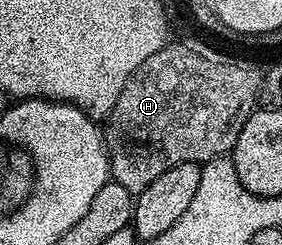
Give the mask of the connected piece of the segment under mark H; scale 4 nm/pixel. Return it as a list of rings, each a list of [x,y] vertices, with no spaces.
[[[197,39],[191,40],[190,43],[173,42],[166,42],[165,47],[159,49],[159,53],[147,57],[147,61],[143,61],[141,68],[129,78],[123,93],[119,93],[119,101],[115,105],[115,109],[107,117],[109,128],[106,126],[103,131],[105,152],[109,154],[109,174],[112,182],[123,185],[123,189],[127,189],[131,193],[140,193],[143,189],[147,189],[147,185],[151,185],[151,181],[155,181],[155,177],[159,177],[159,173],[163,173],[168,167],[174,167],[180,163],[200,163],[204,165],[211,159],[228,156],[233,150],[243,125],[252,117],[259,103],[262,72],[257,71],[255,64],[248,63],[245,59],[236,59],[233,55],[224,55],[223,52],[216,51],[215,48],[208,47],[207,44],[200,43]]]

